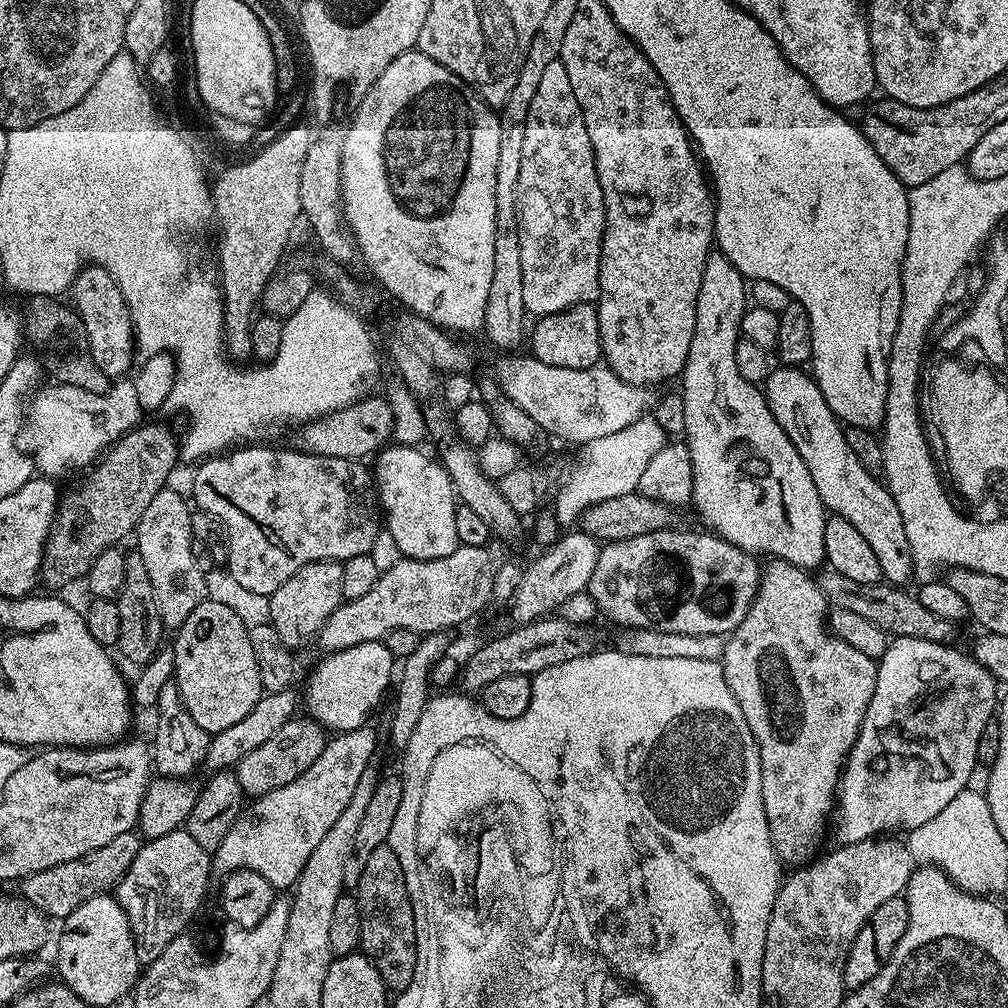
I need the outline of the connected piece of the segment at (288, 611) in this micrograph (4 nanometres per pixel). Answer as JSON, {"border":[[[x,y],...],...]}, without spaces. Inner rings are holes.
{"border":[[[319,560],[318,562],[310,562],[306,566],[302,566],[302,570],[298,570],[298,574],[294,574],[294,578],[286,578],[286,582],[282,582],[282,586],[278,586],[278,590],[274,590],[271,596],[267,597],[268,616],[272,628],[278,634],[278,638],[282,638],[282,642],[293,650],[304,648],[308,643],[315,641],[319,637],[320,631],[326,626],[326,622],[330,618],[330,614],[334,614],[334,610],[338,610],[338,606],[345,601],[342,594],[342,563],[338,560]]]}

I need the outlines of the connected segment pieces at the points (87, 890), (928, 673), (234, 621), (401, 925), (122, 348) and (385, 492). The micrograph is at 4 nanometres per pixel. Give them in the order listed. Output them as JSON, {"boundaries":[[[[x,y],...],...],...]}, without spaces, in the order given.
{"boundaries":[[[[135,831],[118,834],[114,842],[106,842],[106,846],[98,846],[98,850],[90,850],[90,854],[82,854],[82,858],[74,858],[74,862],[62,862],[62,866],[50,866],[50,870],[40,870],[38,874],[30,874],[19,881],[22,898],[32,908],[43,912],[45,917],[63,918],[74,914],[82,902],[90,902],[90,898],[111,893],[117,882],[130,870],[130,862],[138,858],[142,840]]],[[[898,636],[889,643],[877,663],[874,698],[870,698],[858,738],[844,761],[834,797],[840,844],[862,842],[881,834],[907,834],[930,822],[954,799],[954,794],[966,788],[970,772],[977,766],[978,738],[998,712],[998,681],[973,655],[964,652],[922,638]]],[[[205,598],[201,604],[194,606],[190,618],[182,622],[180,628],[175,629],[176,641],[172,644],[172,664],[176,667],[174,683],[186,710],[190,710],[190,718],[202,726],[210,734],[226,730],[246,718],[250,710],[265,695],[262,678],[258,674],[258,658],[254,658],[254,650],[250,647],[249,625],[228,604],[220,600]]],[[[388,843],[378,846],[378,850],[366,858],[354,895],[362,914],[359,951],[374,962],[388,989],[396,994],[404,992],[416,969],[414,911],[411,909],[410,892],[406,890],[406,874],[402,874],[398,857]]],[[[88,264],[79,269],[80,277],[72,284],[72,296],[76,299],[75,311],[80,314],[80,321],[88,335],[88,349],[98,362],[98,370],[110,378],[120,378],[132,364],[134,357],[134,333],[130,310],[126,298],[114,282],[112,275],[101,264]]],[[[400,444],[397,448],[388,446],[375,457],[374,487],[378,497],[379,507],[382,509],[383,519],[386,521],[386,532],[398,542],[401,557],[409,560],[433,560],[446,558],[446,554],[454,554],[454,550],[461,547],[458,533],[454,527],[454,514],[458,507],[458,497],[452,487],[452,479],[446,474],[439,459],[427,456],[416,448],[407,448]]]]}

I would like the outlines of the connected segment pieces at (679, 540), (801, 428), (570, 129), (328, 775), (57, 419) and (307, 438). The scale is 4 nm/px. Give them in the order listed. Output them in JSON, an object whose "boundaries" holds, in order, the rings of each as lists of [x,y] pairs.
{"boundaries":[[[[669,526],[650,534],[638,534],[638,538],[626,538],[605,543],[598,554],[598,562],[594,562],[594,574],[590,574],[590,582],[586,591],[597,604],[599,615],[613,620],[616,624],[621,624],[624,630],[657,628],[660,632],[669,632],[670,634],[714,634],[727,637],[740,625],[742,618],[746,618],[746,610],[750,610],[750,606],[754,602],[756,591],[760,585],[761,565],[759,563],[756,565],[757,557],[753,553],[743,552],[738,546],[726,542],[711,531],[683,532],[682,529],[676,527]]],[[[776,366],[764,379],[762,391],[778,426],[786,430],[790,442],[794,442],[794,450],[802,454],[802,462],[806,462],[806,470],[810,470],[810,478],[814,478],[818,498],[822,498],[825,509],[831,515],[846,518],[846,522],[866,538],[878,558],[878,566],[882,566],[887,583],[907,585],[914,573],[914,561],[910,538],[906,538],[906,526],[902,526],[902,514],[898,514],[898,506],[887,487],[869,474],[850,450],[845,425],[830,410],[815,379],[803,367]]],[[[556,59],[546,66],[542,78],[538,82],[538,90],[534,93],[534,100],[530,102],[530,110],[526,118],[526,138],[522,145],[522,167],[518,173],[518,197],[516,211],[520,214],[518,222],[518,234],[522,246],[522,302],[524,311],[529,317],[539,318],[558,314],[567,308],[573,308],[579,304],[590,304],[599,301],[600,298],[600,255],[602,254],[602,238],[604,237],[604,199],[602,198],[602,186],[598,182],[598,170],[594,150],[590,146],[590,134],[586,134],[586,122],[582,118],[582,110],[578,106],[578,98],[574,98],[574,89],[570,87],[570,78],[566,75],[566,66]]],[[[372,726],[346,730],[333,735],[328,745],[318,754],[318,762],[310,766],[294,782],[282,786],[278,790],[270,790],[270,794],[255,797],[241,812],[240,817],[230,826],[230,834],[222,838],[222,842],[211,853],[212,871],[216,874],[227,874],[238,870],[254,870],[254,874],[262,874],[266,882],[270,882],[273,888],[283,890],[291,889],[296,879],[302,874],[310,854],[314,854],[318,842],[334,826],[334,821],[340,817],[342,810],[346,810],[354,789],[362,779],[362,770],[366,770],[373,763],[372,755],[376,752],[376,732]]],[[[165,354],[149,356],[143,363],[136,381],[117,379],[102,394],[90,394],[78,386],[52,382],[49,388],[41,387],[31,397],[26,408],[26,444],[37,473],[48,478],[61,478],[75,468],[91,465],[101,453],[145,419],[144,408],[148,412],[164,408],[176,381],[175,359]]],[[[363,397],[340,412],[332,412],[329,416],[303,425],[299,429],[299,451],[313,452],[315,456],[346,458],[357,462],[363,461],[365,459],[363,456],[371,457],[379,453],[391,441],[388,439],[394,436],[394,418],[391,406],[385,397],[370,397]]]]}

